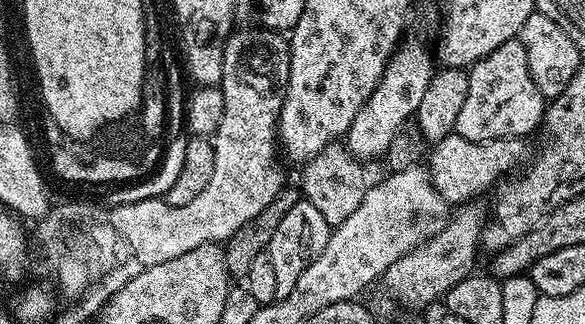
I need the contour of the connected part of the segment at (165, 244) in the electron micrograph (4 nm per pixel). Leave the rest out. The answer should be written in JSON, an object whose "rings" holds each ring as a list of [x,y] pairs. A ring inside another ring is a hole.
{"rings":[[[237,28],[224,42],[222,79],[218,86],[222,91],[224,110],[222,123],[218,123],[218,131],[210,138],[214,151],[214,175],[210,175],[210,183],[202,187],[202,195],[183,207],[170,207],[167,200],[160,198],[159,201],[156,197],[136,199],[136,213],[132,213],[132,217],[140,217],[140,221],[148,221],[148,225],[140,225],[140,229],[120,225],[120,269],[124,269],[124,279],[128,278],[128,269],[136,269],[136,265],[148,269],[151,265],[166,263],[166,259],[178,259],[178,255],[186,255],[186,251],[194,251],[194,247],[228,241],[242,223],[250,223],[250,219],[268,207],[285,188],[284,173],[276,166],[276,153],[278,157],[280,108],[290,75],[289,42],[283,32],[255,28]]]}

